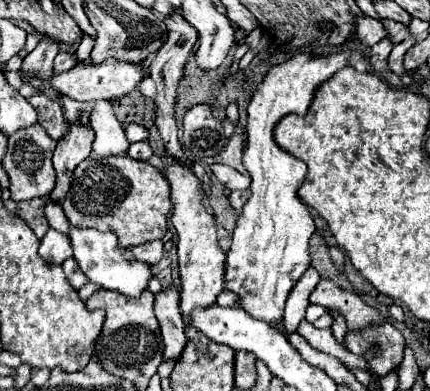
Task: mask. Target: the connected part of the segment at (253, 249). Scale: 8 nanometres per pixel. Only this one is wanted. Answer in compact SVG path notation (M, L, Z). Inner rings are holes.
M337 51L329 55L295 53L291 59L269 69L247 107L247 145L243 149L243 165L253 179L253 193L231 235L231 247L225 259L225 289L239 297L237 305L245 313L269 323L273 329L279 329L279 323L283 321L283 307L293 285L311 267L309 239L315 231L307 205L297 197L307 167L301 159L289 155L275 143L273 127L289 113L307 113L315 87L341 67L355 65L361 59L363 55L359 51Z

